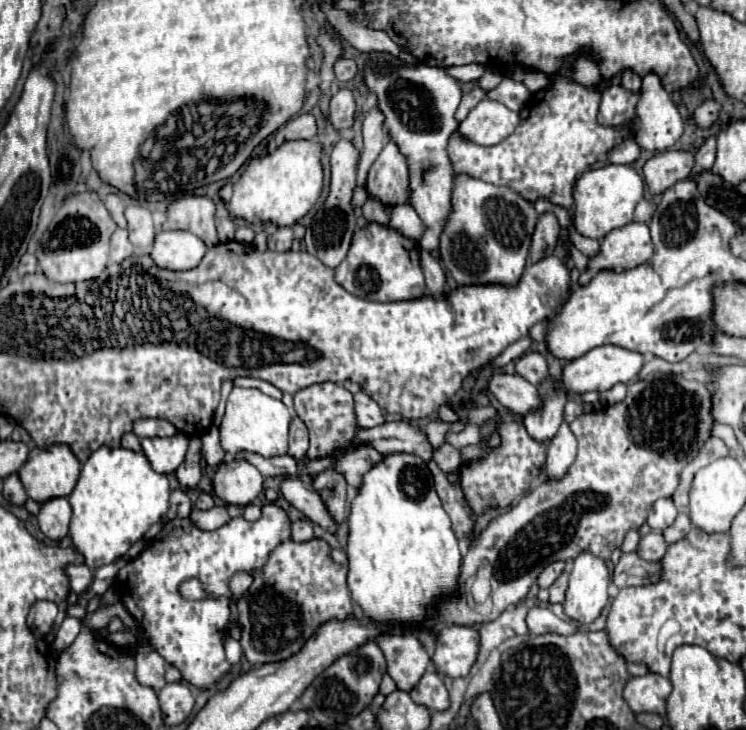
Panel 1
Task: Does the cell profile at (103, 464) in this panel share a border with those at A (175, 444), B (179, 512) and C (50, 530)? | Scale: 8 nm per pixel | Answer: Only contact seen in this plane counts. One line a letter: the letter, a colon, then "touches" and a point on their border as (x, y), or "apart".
A: touches (151, 466)
B: touches (168, 504)
C: touches (71, 515)

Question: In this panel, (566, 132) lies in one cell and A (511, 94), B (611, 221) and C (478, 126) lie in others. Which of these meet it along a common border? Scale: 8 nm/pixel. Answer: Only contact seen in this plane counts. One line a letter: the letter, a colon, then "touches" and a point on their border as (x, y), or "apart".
A: touches (525, 102)
B: touches (573, 187)
C: touches (493, 144)

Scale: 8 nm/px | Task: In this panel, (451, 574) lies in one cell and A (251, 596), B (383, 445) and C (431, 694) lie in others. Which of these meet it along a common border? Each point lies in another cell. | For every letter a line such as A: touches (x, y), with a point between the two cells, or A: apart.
A: touches (348, 587)
B: touches (407, 452)
C: apart

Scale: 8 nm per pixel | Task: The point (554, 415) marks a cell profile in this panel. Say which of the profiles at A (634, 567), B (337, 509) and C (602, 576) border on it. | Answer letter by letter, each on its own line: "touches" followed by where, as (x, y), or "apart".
A: apart
B: apart
C: apart

